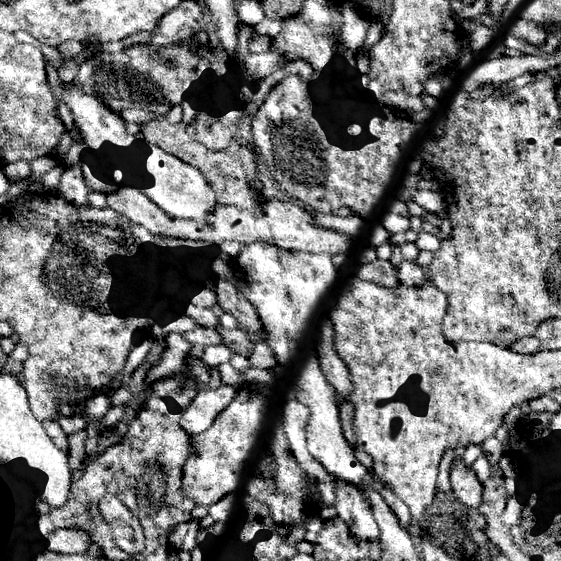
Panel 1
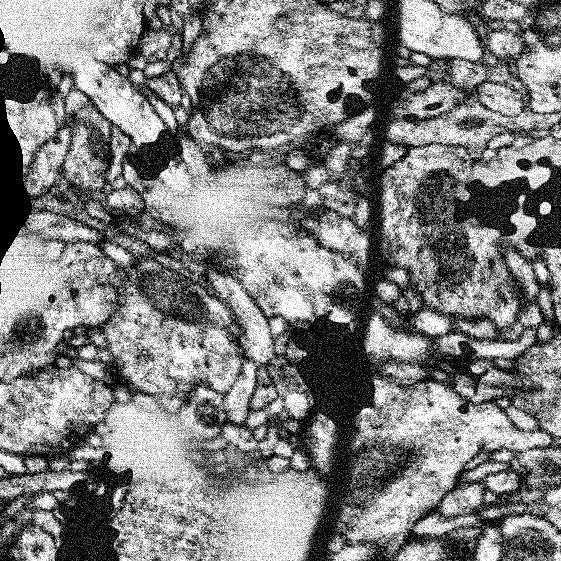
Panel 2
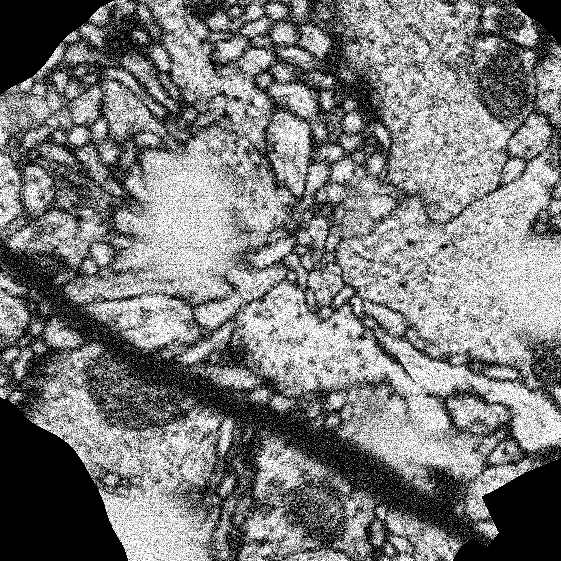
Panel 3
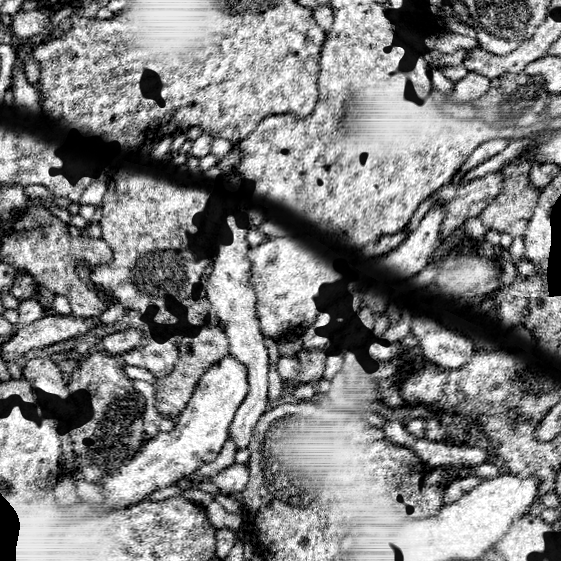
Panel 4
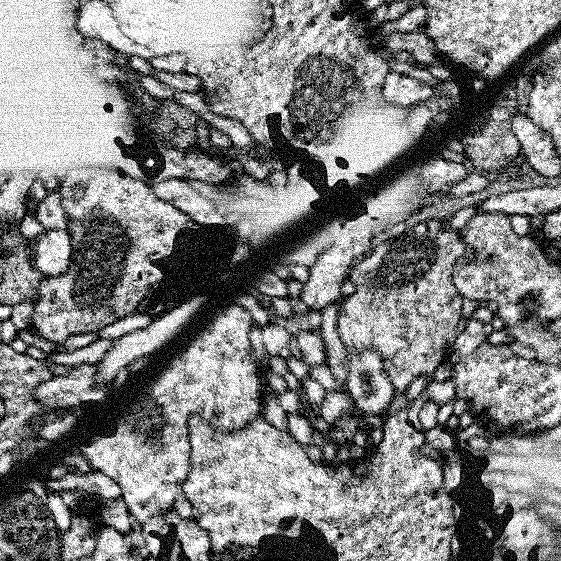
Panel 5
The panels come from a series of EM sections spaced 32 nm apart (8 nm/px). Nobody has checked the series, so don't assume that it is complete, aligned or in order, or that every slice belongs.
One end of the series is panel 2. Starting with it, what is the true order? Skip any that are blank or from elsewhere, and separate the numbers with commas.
2, 5, 4, 1, 3

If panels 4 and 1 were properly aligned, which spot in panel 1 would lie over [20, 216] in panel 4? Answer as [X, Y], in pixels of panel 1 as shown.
[358, 13]

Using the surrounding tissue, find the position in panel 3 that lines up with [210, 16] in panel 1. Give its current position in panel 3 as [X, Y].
[54, 166]

